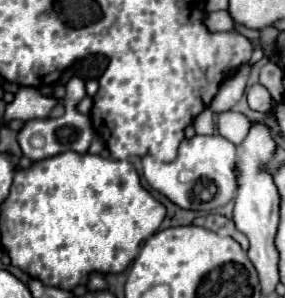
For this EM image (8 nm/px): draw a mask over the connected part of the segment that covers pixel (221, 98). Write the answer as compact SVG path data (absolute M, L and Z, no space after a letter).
M261 45L254 48L250 61L241 67L229 81L223 81L213 103L211 103L211 109L215 113L221 113L221 111L227 111L231 109L243 95L245 91L245 85L249 79L249 75L253 66L260 61L264 56L263 47Z

